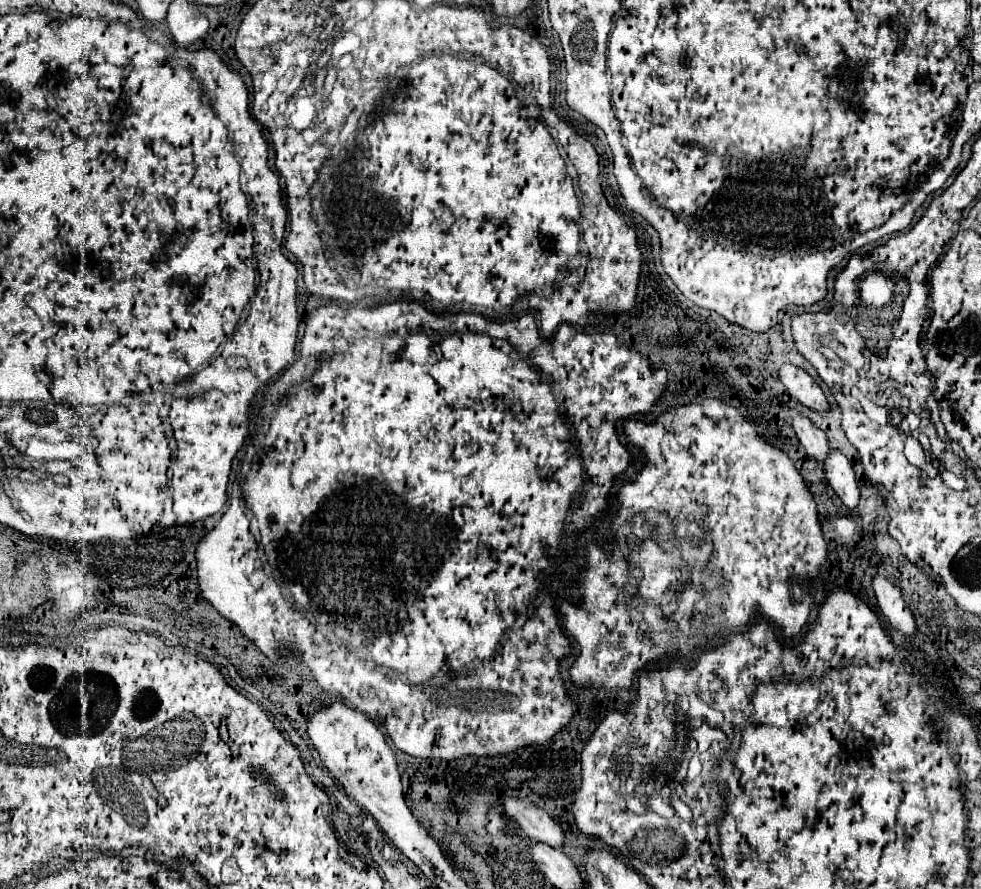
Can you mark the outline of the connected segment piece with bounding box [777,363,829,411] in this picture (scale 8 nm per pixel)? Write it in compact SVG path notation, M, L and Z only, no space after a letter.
M783 363L779 367L779 381L787 387L789 395L799 399L805 407L811 407L815 411L827 411L827 399L817 385L817 381L803 369L793 363Z

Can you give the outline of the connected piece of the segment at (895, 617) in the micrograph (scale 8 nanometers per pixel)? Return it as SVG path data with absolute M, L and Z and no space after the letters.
M873 577L873 589L877 595L877 603L881 613L889 619L889 623L905 637L915 639L917 635L917 625L915 625L915 617L913 613L907 609L901 591L891 585L885 577Z

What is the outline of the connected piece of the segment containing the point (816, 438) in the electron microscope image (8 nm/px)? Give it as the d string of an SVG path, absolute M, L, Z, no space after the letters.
M799 411L793 413L793 429L797 433L797 439L801 441L801 445L807 449L807 453L819 461L823 461L827 457L829 451L829 441L825 437L825 433L815 427L805 415L801 415Z

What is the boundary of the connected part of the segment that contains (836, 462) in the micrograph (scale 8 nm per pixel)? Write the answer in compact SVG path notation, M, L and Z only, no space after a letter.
M831 449L829 457L823 461L823 469L825 469L827 481L837 491L841 501L847 507L855 509L859 501L859 487L857 487L855 473L853 473L849 459L839 449Z

